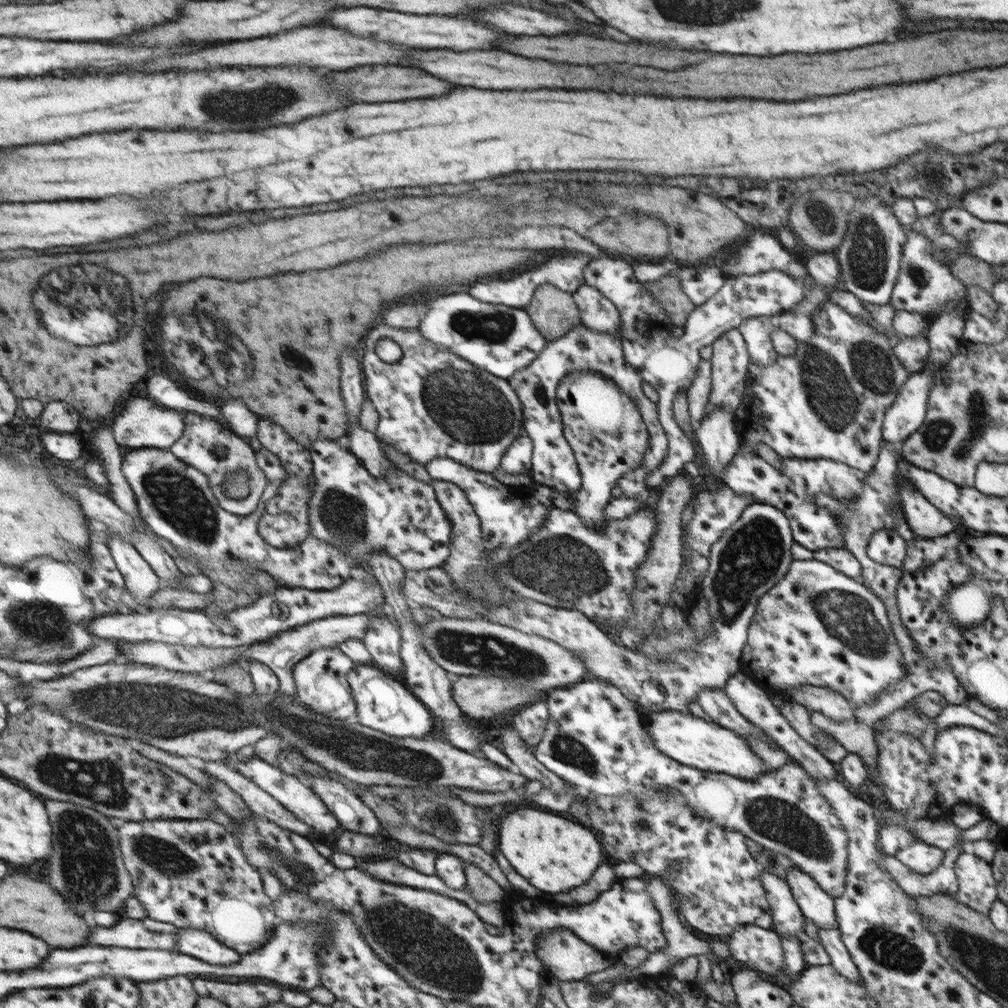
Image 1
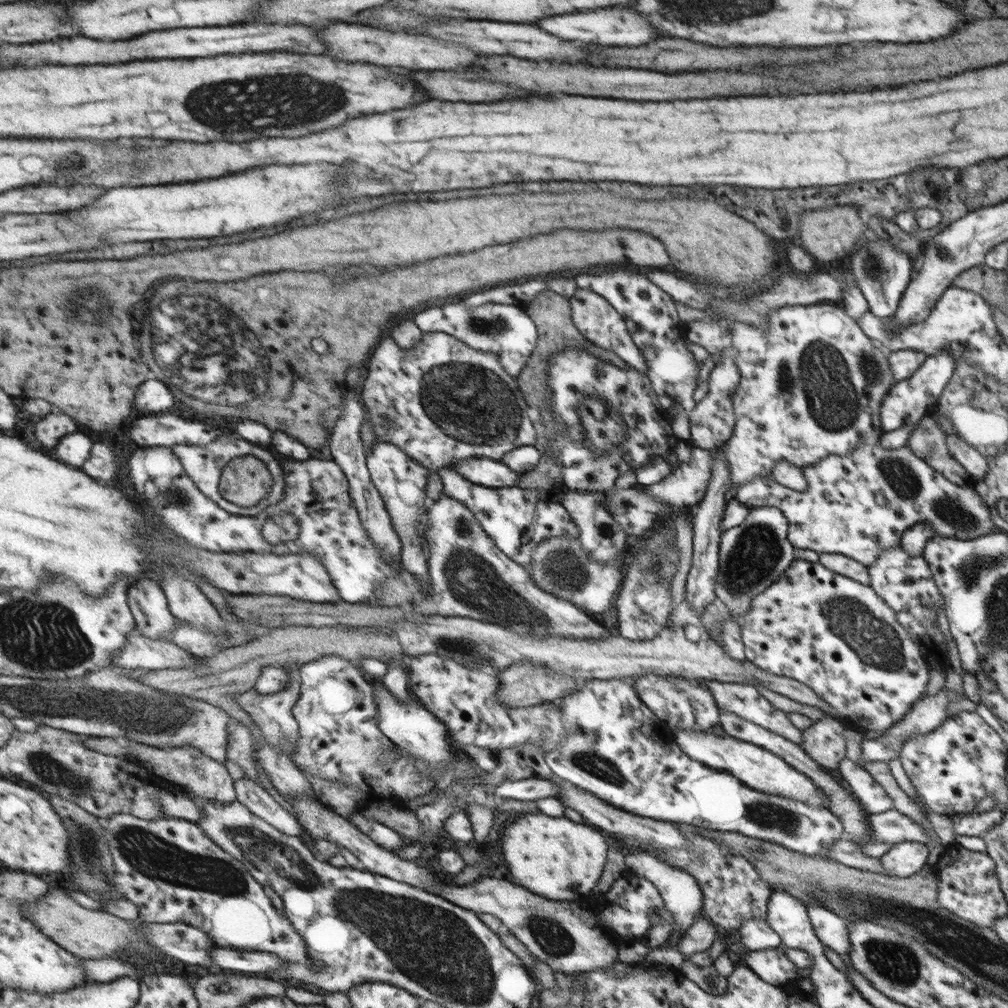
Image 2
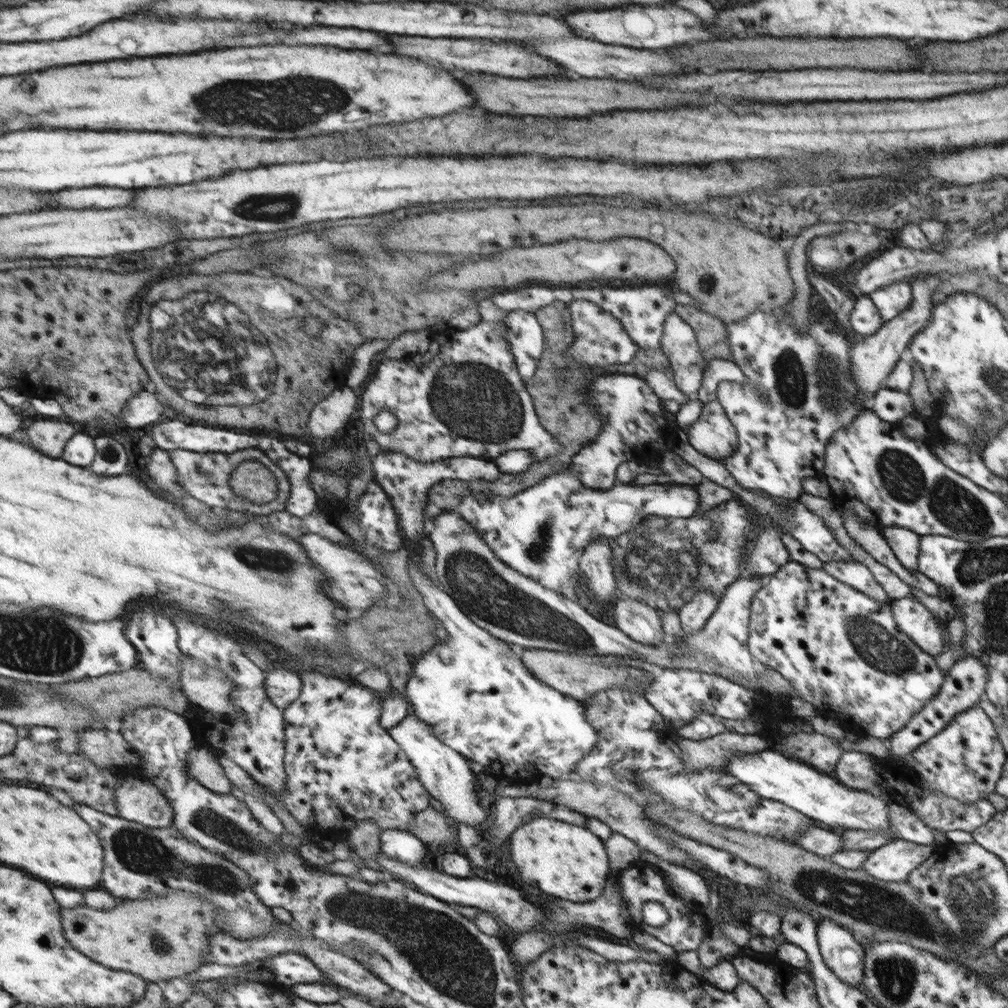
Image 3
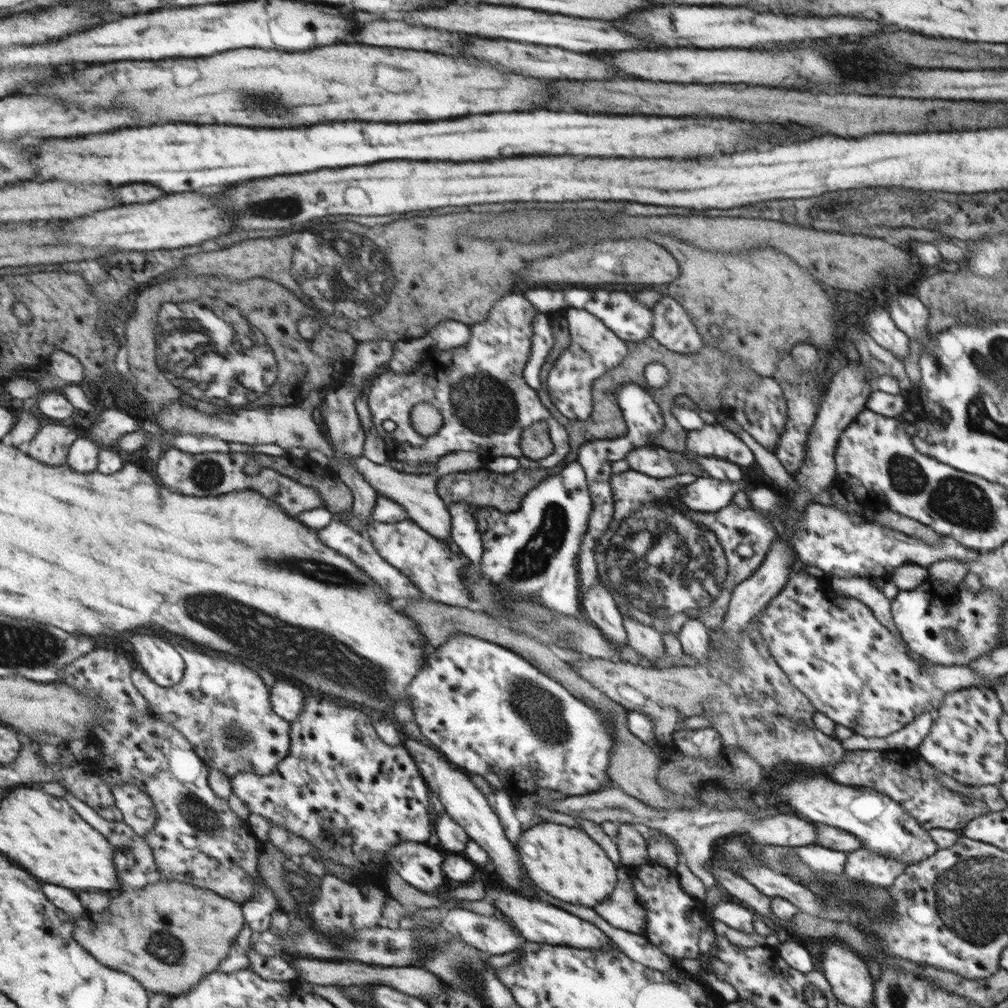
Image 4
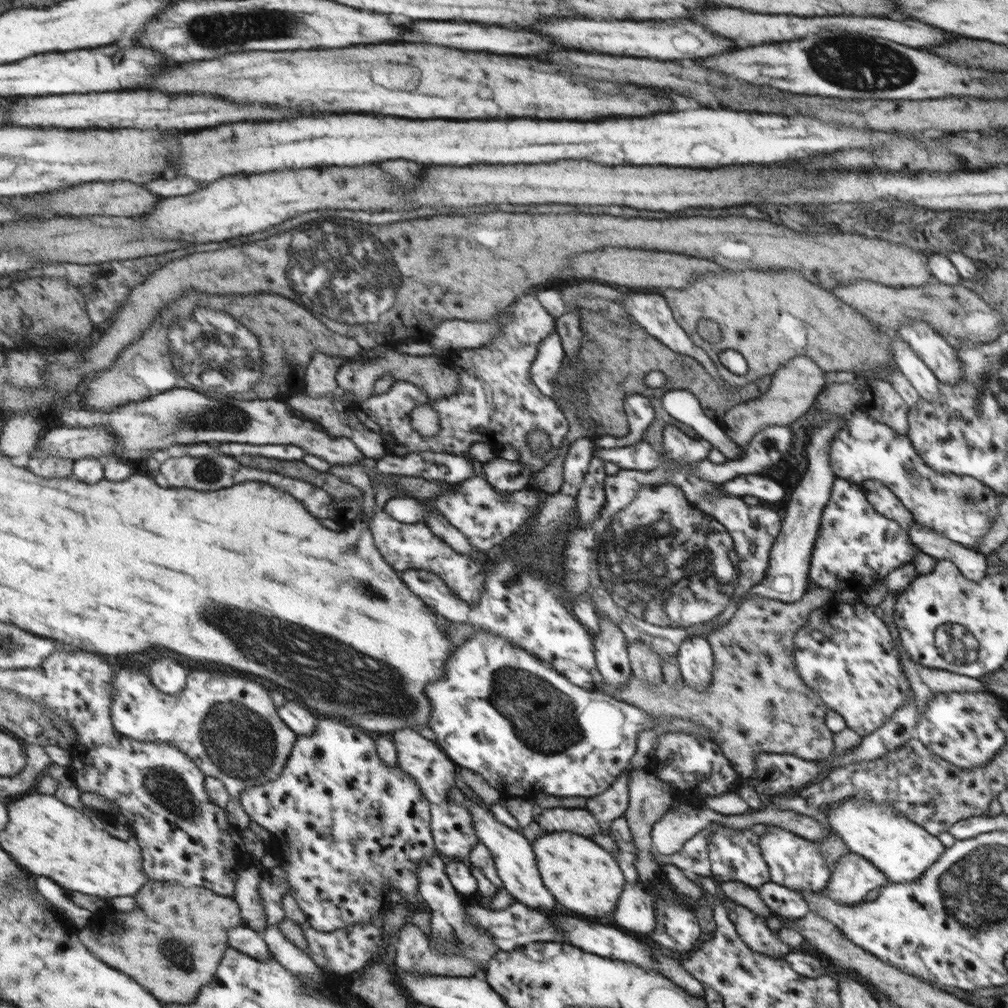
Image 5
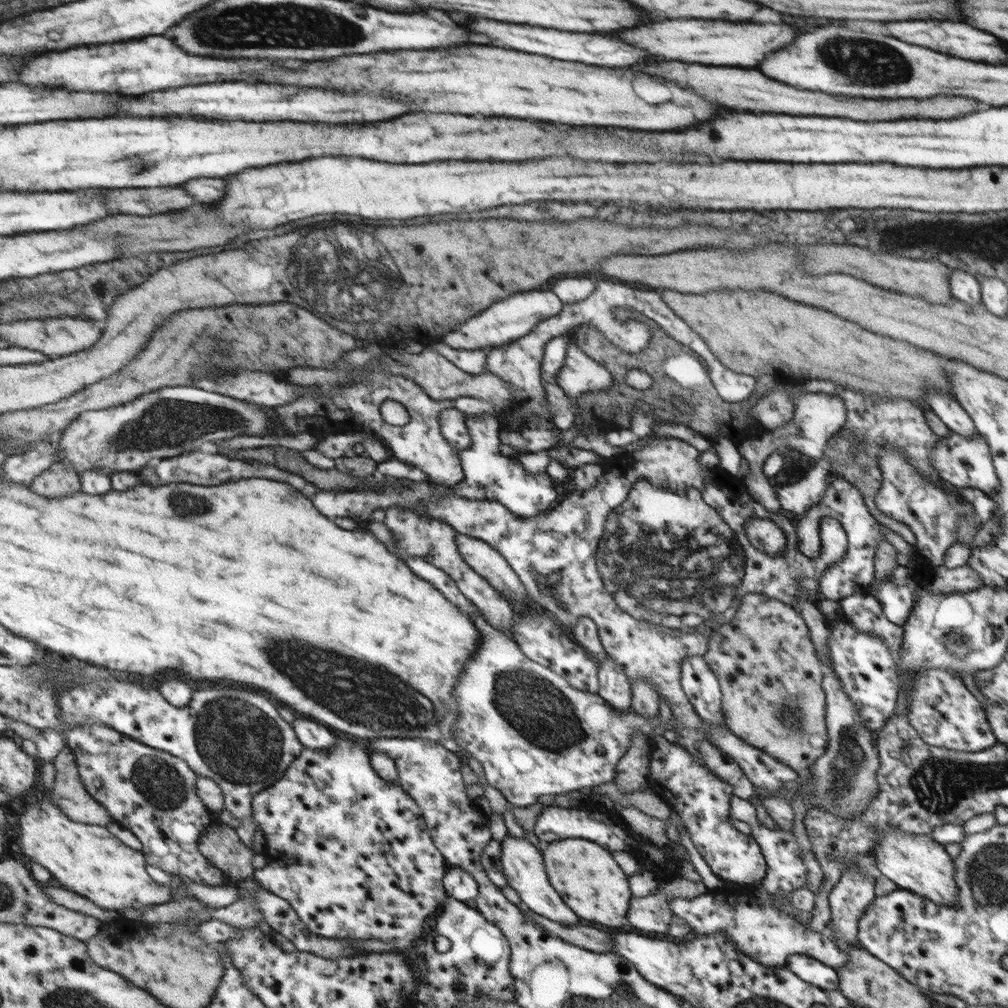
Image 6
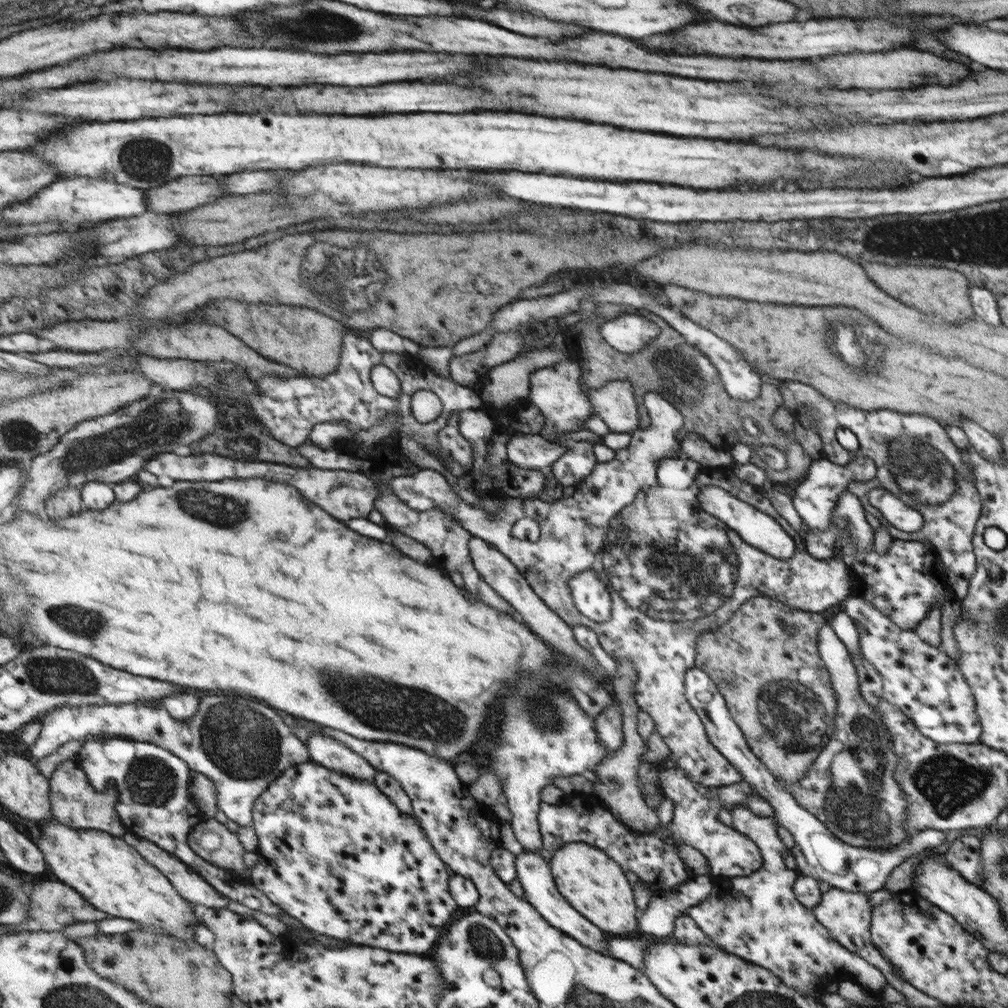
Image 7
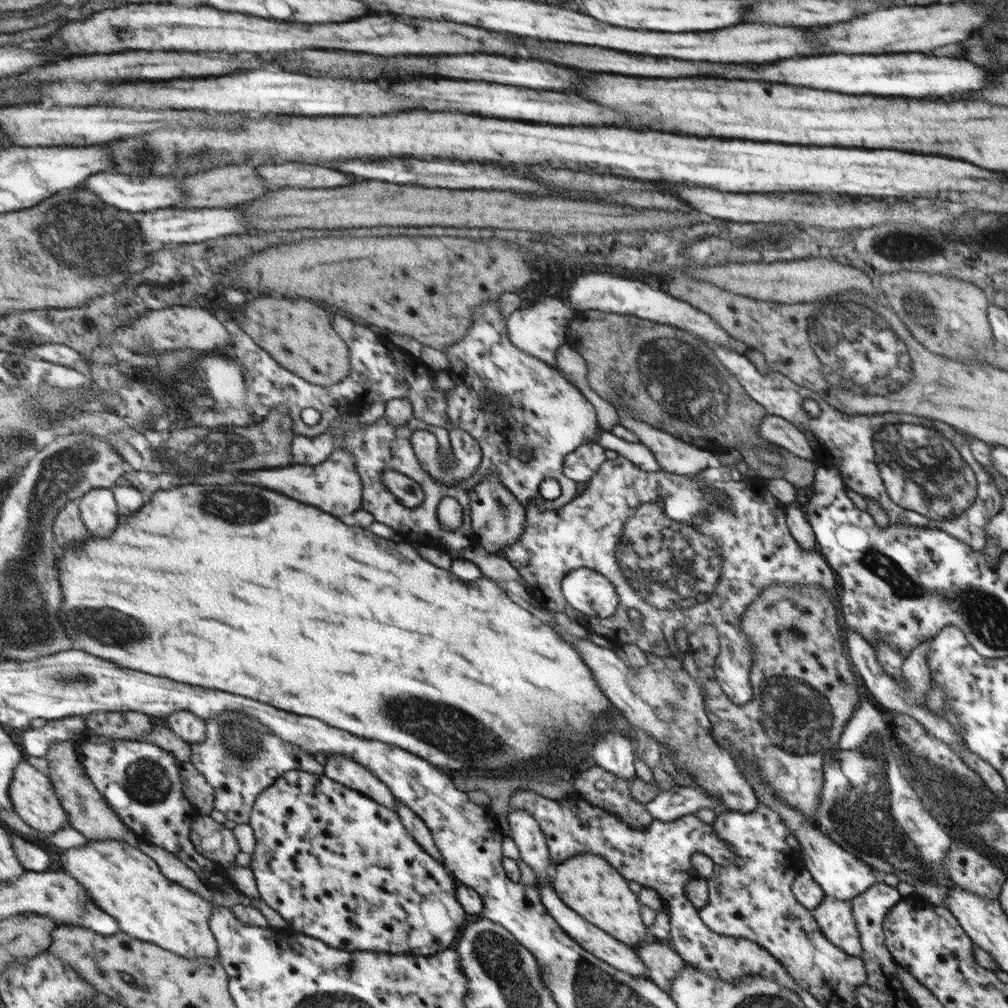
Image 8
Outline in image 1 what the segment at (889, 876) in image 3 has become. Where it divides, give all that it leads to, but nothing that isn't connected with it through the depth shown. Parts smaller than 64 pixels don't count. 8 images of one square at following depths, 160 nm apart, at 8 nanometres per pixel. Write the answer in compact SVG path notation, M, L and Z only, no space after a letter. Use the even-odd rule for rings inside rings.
M915 841L913 844L898 850L894 857L909 870L917 874L927 874L933 872L942 863L945 851L934 845Z

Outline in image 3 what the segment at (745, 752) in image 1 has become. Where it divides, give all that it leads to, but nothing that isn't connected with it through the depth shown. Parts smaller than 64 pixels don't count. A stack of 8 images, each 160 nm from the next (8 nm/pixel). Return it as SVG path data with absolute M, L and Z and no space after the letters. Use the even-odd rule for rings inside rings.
M764 748L761 752L736 754L728 760L724 772L737 777L751 789L751 792L758 793L760 797L794 808L797 812L825 826L839 826L849 831L890 830L890 814L884 800L874 797L867 791L849 788L825 773L794 758L789 758L781 752Z

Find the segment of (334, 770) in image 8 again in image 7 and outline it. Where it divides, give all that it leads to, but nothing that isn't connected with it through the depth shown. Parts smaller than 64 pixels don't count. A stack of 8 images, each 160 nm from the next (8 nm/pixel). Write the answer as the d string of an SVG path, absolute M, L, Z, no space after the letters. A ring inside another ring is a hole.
M317 734L317 736L311 736L307 744L312 762L354 776L359 780L366 780L367 782L376 780L378 770L345 743L334 738L327 738L327 736L323 738Z

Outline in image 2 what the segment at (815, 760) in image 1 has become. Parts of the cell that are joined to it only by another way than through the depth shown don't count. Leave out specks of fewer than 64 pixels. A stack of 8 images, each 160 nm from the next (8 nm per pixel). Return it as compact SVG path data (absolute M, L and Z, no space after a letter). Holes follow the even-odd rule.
M705 679L697 681L712 694L714 703L721 710L732 712L735 716L777 733L796 745L802 741L802 732L791 725L785 713L773 708L753 686Z

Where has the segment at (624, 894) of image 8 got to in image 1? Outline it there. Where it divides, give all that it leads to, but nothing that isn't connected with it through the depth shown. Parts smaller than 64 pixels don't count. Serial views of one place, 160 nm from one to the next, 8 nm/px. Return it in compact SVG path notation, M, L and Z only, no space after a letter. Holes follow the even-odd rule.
M529 808L515 810L501 820L497 848L507 856L509 864L515 864L519 876L549 894L569 892L581 886L601 862L601 846L589 830L565 818Z

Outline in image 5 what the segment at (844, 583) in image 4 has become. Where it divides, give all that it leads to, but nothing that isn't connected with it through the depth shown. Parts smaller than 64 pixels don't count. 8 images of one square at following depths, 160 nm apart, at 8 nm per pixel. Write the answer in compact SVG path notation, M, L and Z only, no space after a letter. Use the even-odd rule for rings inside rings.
M886 622L897 648L897 658L901 661L903 670L908 677L908 685L914 694L916 704L916 713L920 719L921 713L924 711L925 705L928 705L933 694L938 692L983 692L976 678L955 674L948 671L944 666L941 668L927 668L922 664L917 664L908 659L908 656L902 652L902 646L898 644L898 629L892 622Z

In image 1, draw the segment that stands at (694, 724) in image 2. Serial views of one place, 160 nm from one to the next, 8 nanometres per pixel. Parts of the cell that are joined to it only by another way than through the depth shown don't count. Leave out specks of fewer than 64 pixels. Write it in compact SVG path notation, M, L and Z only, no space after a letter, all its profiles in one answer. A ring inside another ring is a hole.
M751 503L743 509L739 518L729 528L726 528L711 546L707 556L708 567L699 584L699 592L707 600L709 607L709 616L711 616L711 624L713 625L711 636L713 637L700 636L700 642L694 648L688 648L686 652L674 652L672 656L660 656L656 660L651 660L638 651L616 645L603 634L594 621L575 609L555 608L548 604L531 599L521 599L520 597L515 597L512 602L505 602L505 608L503 608L503 604L488 606L488 604L470 600L464 592L454 588L441 566L425 570L411 569L406 571L405 578L402 580L402 593L412 605L421 607L427 605L429 608L438 610L438 614L443 617L487 619L527 634L544 636L560 647L575 653L584 662L589 677L614 685L627 698L632 698L639 706L643 706L648 713L651 711L671 712L676 710L685 714L689 712L687 704L696 701L698 692L703 691L703 689L723 688L727 680L738 672L741 649L746 643L747 627L755 612L755 605L759 597L773 587L775 583L778 583L788 571L787 568L790 568L789 562L792 560L789 556L789 548L791 548L793 540L791 540L789 525L787 517L773 505Z

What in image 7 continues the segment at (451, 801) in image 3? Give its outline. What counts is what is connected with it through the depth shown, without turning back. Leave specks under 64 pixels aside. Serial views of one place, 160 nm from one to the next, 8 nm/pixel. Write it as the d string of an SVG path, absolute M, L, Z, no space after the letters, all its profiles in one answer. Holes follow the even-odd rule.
M522 851L514 857L514 865L516 870L516 880L523 888L523 900L527 904L531 904L535 910L541 914L543 920L547 924L566 933L567 936L574 937L581 945L585 945L591 951L605 955L605 941L608 934L604 933L597 926L593 926L591 922L587 922L579 912L575 912L555 890L553 886L553 874L550 872L550 865L535 852Z

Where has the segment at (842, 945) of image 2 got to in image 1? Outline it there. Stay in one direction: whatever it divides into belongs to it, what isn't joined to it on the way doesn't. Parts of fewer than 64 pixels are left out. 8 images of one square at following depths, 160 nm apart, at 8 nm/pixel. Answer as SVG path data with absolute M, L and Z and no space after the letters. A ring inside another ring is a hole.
M790 870L784 880L801 915L817 928L834 928L834 900L805 872Z

